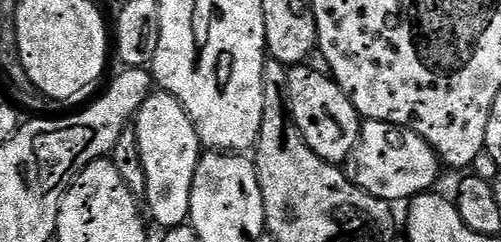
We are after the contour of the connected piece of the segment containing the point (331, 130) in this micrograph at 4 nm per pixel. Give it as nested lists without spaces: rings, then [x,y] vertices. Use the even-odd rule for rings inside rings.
[[[292,66],[287,69],[288,85],[284,92],[288,95],[286,116],[300,131],[299,139],[320,160],[330,164],[343,165],[343,160],[353,155],[356,141],[360,139],[362,118],[354,110],[348,95],[336,85],[331,75],[323,71],[315,72],[309,66]],[[324,75],[324,76],[323,76]]]

